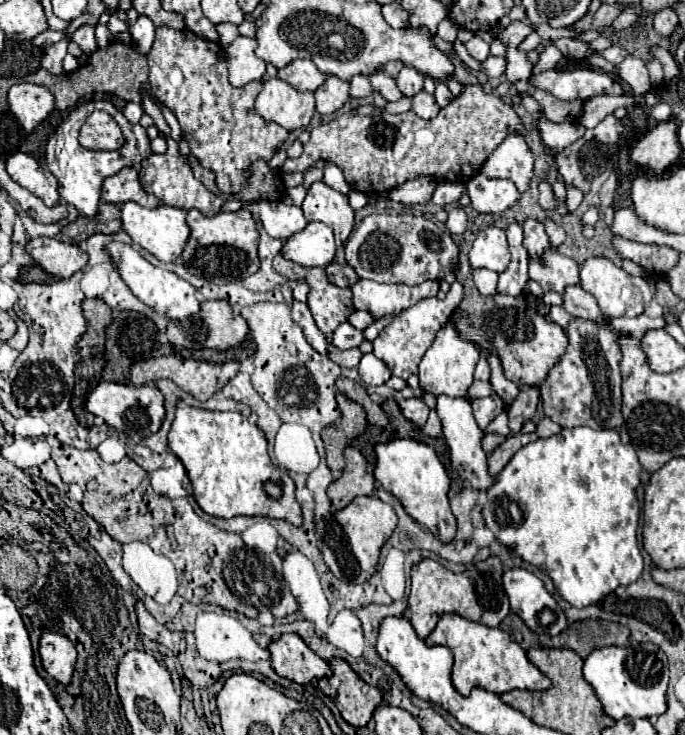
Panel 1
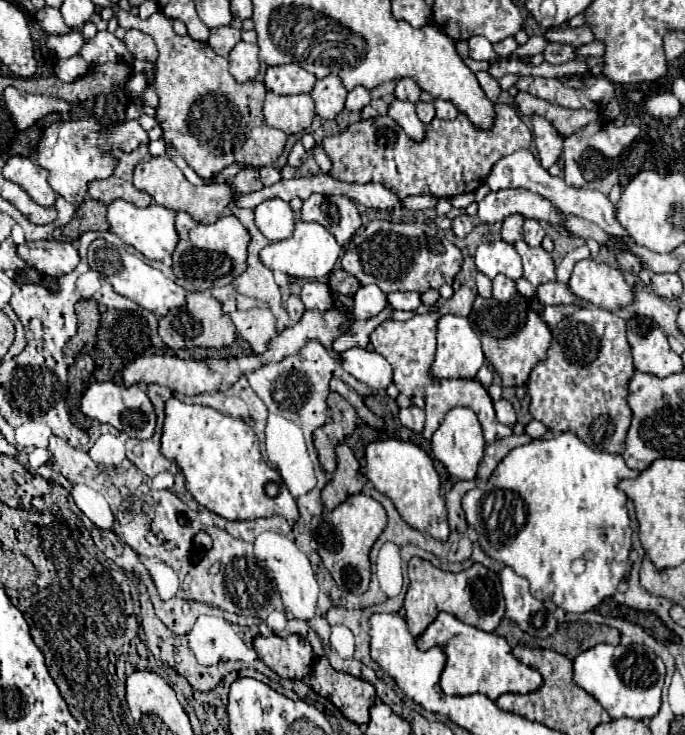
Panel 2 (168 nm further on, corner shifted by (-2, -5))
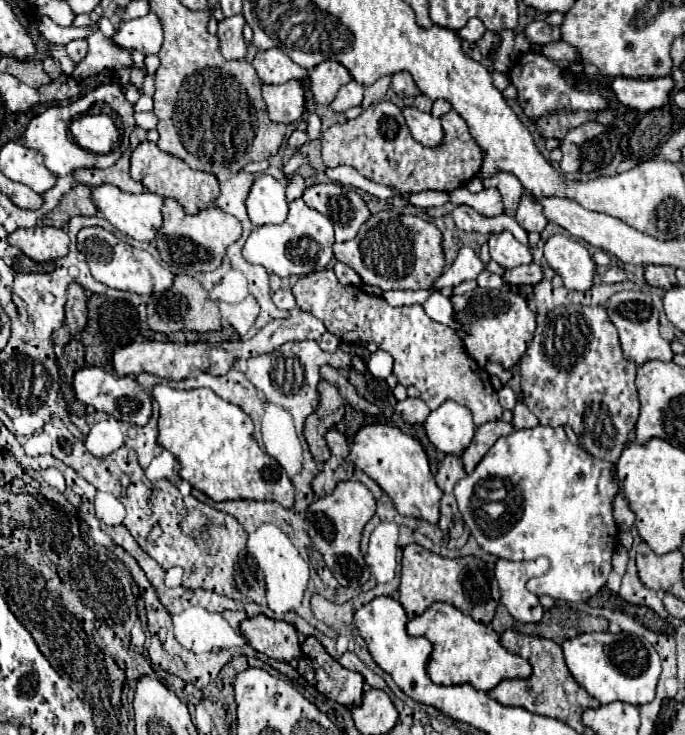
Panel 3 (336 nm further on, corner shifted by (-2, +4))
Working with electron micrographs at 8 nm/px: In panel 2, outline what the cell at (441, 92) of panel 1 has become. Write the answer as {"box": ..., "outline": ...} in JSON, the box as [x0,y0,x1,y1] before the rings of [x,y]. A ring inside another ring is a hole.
{"box":[434,100,458,120],"outline":[[[434,100],[434,106],[436,106],[436,116],[438,118],[448,118],[448,120],[452,120],[452,118],[456,118],[458,116],[458,108],[450,102],[450,100]]]}

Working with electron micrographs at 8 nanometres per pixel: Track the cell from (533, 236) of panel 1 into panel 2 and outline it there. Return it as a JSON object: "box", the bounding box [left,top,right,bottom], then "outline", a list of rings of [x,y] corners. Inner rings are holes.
{"box":[524,220,546,246],"outline":[[[526,220],[524,222],[524,242],[528,246],[540,246],[540,242],[542,242],[544,236],[546,236],[546,232],[540,226],[538,220]]]}

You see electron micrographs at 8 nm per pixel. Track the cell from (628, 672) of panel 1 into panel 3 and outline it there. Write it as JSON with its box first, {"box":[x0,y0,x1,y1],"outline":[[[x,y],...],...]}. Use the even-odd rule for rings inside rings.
{"box":[562,633,660,705],"outline":[[[582,633],[562,643],[566,665],[572,677],[600,703],[624,701],[644,705],[654,699],[660,677],[660,657],[652,643],[630,633]]]}

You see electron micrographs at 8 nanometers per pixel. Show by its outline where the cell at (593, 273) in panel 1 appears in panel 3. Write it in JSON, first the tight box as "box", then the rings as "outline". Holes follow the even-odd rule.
{"box":[544,235,596,291],"outline":[[[552,235],[544,243],[544,257],[548,265],[562,277],[566,289],[584,291],[592,287],[596,263],[582,243],[572,241],[566,235]]]}

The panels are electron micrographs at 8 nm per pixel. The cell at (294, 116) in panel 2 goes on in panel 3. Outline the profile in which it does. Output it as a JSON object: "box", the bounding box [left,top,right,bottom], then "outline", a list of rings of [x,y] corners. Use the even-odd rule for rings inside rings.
{"box":[262,79,304,123],"outline":[[[296,79],[280,85],[264,85],[262,97],[272,123],[292,123],[304,115],[304,91]]]}

